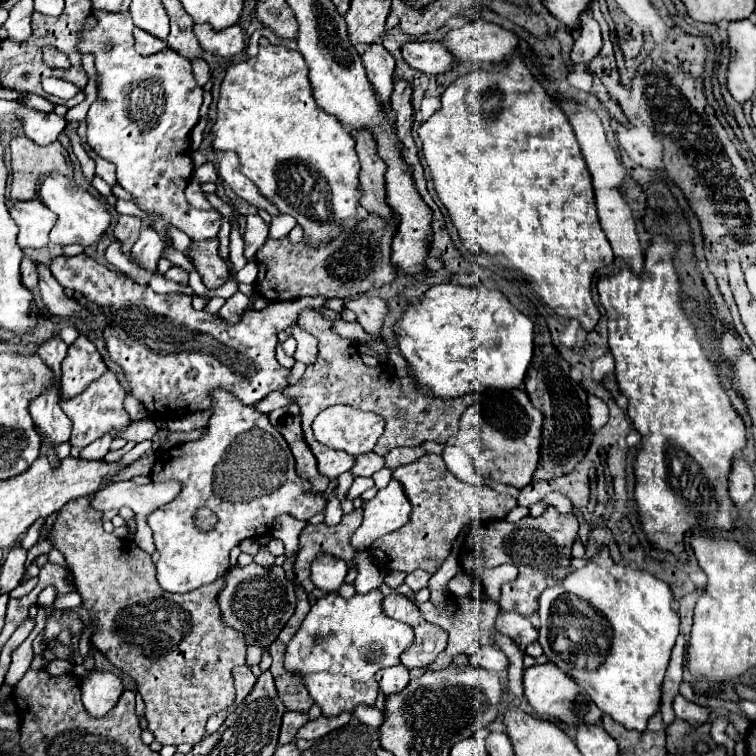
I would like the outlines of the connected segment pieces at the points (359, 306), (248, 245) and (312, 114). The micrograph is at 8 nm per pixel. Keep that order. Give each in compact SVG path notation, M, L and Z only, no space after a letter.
M362 296L362 298L356 298L352 302L346 302L346 308L354 310L358 314L358 324L368 334L380 338L382 324L384 324L384 320L388 316L388 304L386 304L386 300Z
M248 215L246 217L246 230L243 235L244 255L248 261L254 261L255 255L268 237L269 225L267 225L258 215Z
M260 38L260 50L254 58L228 66L216 104L218 118L212 124L212 132L214 150L234 150L240 156L242 172L258 186L260 194L280 212L298 220L308 246L320 248L330 244L344 230L344 220L356 216L362 196L362 190L358 188L360 164L354 150L354 138L344 132L342 124L332 114L324 112L316 100L312 100L312 88L308 88L306 74L308 66L300 52Z

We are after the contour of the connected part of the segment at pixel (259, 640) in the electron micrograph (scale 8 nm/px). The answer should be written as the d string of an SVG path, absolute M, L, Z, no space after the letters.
M250 564L246 568L230 568L226 588L218 596L220 610L224 616L224 622L238 632L244 634L246 644L256 644L260 648L268 648L272 640L280 634L280 630L286 626L290 616L296 608L296 588L294 582L288 580L282 566L270 566L262 568L258 564Z

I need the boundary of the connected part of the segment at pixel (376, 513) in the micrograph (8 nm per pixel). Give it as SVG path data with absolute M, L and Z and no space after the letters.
M390 480L390 484L378 494L364 502L364 522L362 528L354 532L352 546L360 552L370 548L370 544L392 530L402 528L412 514L412 506L404 494L404 488L398 480Z

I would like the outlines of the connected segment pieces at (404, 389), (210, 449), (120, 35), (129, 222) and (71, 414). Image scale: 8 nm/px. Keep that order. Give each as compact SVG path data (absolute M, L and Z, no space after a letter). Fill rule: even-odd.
M304 310L300 314L298 326L318 338L318 362L308 366L304 376L296 386L284 390L288 398L292 398L302 412L302 430L304 438L318 460L318 470L328 478L338 478L342 472L352 468L352 456L340 450L332 450L320 444L314 438L312 422L314 418L328 406L348 404L360 410L368 410L380 414L385 420L384 434L376 442L376 454L386 454L398 446L418 446L424 440L432 440L438 444L446 444L450 436L458 432L458 422L464 410L474 402L474 394L458 396L458 398L432 398L426 396L422 388L416 386L412 376L396 376L388 368L382 366L366 366L360 358L358 344L348 338L340 338L330 332L330 312L320 316L318 312Z
M230 392L214 396L206 434L200 440L162 452L150 478L152 482L178 480L182 484L180 494L172 502L148 516L160 554L156 562L158 582L166 592L178 594L192 592L222 576L230 568L230 550L244 538L268 534L278 516L290 514L296 520L308 520L326 506L324 492L316 494L312 484L296 474L296 460L268 416L240 404ZM200 506L212 508L218 516L212 532L198 534L194 528L192 514Z
M92 10L88 18L78 48L80 52L96 54L100 90L98 100L86 116L86 140L100 158L116 166L118 184L136 198L136 206L162 216L162 220L154 218L152 224L166 242L170 242L164 228L166 222L184 230L190 240L214 238L220 230L220 214L214 210L196 210L184 198L194 168L190 158L190 130L198 122L204 90L194 80L190 60L180 52L164 48L148 58L140 56L134 50L132 30L134 24L128 12L110 14Z
M120 216L118 224L116 224L116 228L114 228L116 238L124 242L122 252L135 264L137 264L137 262L132 257L131 248L132 244L136 242L136 236L138 236L138 232L140 232L140 226L142 226L142 220L140 220L140 218L136 218L136 216Z
M108 370L104 376L100 376L98 380L94 380L80 396L72 398L72 400L60 400L66 416L72 420L72 438L70 444L76 448L84 448L90 442L98 440L104 434L112 434L112 432L124 432L128 428L128 424L132 422L128 412L122 406L122 400L126 396L126 390L120 386L116 374L112 370Z

